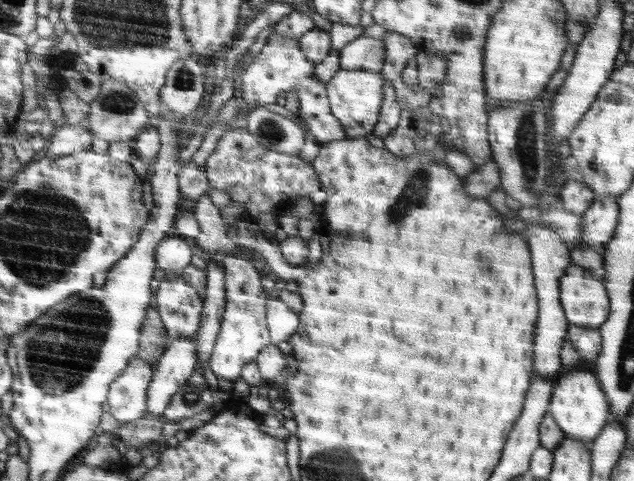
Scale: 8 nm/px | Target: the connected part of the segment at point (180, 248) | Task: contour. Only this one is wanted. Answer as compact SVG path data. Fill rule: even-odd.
M167 235L155 247L157 268L181 270L191 264L194 245L187 244L181 237Z

